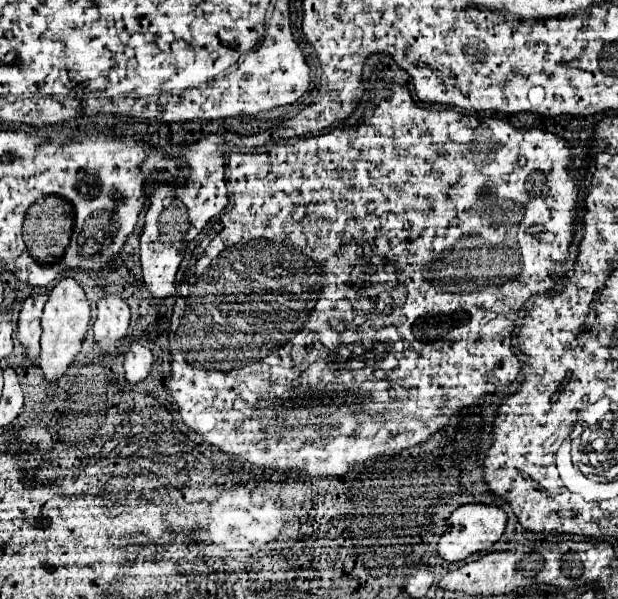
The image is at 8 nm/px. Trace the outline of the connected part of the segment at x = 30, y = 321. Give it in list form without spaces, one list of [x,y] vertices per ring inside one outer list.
[[[47,294],[31,296],[23,302],[19,322],[17,322],[17,338],[25,346],[27,358],[31,364],[39,362],[39,336],[41,336],[41,312],[47,302]]]

